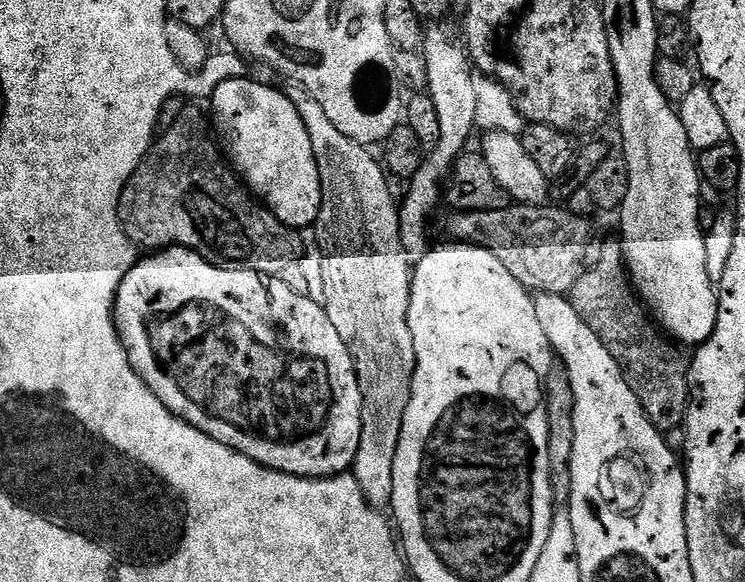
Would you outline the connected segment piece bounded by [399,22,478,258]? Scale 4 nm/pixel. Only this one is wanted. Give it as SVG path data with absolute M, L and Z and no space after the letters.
M436 22L436 24L427 29L424 33L424 45L426 46L426 78L428 86L426 94L434 102L434 110L438 110L438 130L440 131L440 140L423 157L419 170L414 173L407 181L408 193L399 205L400 209L400 241L404 251L413 257L419 258L429 251L428 244L428 223L432 220L432 215L436 212L440 200L442 204L442 189L451 173L452 165L456 159L469 147L468 139L472 136L472 131L477 131L477 95L474 94L474 65L466 51L465 45L458 39L458 32L451 28L448 22Z

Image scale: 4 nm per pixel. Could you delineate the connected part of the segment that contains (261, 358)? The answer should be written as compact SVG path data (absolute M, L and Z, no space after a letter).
M166 248L145 256L148 256L145 260L144 257L137 259L120 283L116 292L114 319L133 370L160 399L162 406L166 406L187 424L193 424L198 431L222 442L233 452L241 452L264 467L275 468L277 472L284 472L288 476L327 478L347 473L355 465L362 438L364 395L356 377L356 363L352 361L346 342L342 342L342 334L334 330L334 322L330 322L323 303L316 301L315 304L311 295L295 293L279 276L265 276L262 272L251 272L245 268L212 264L189 248Z

